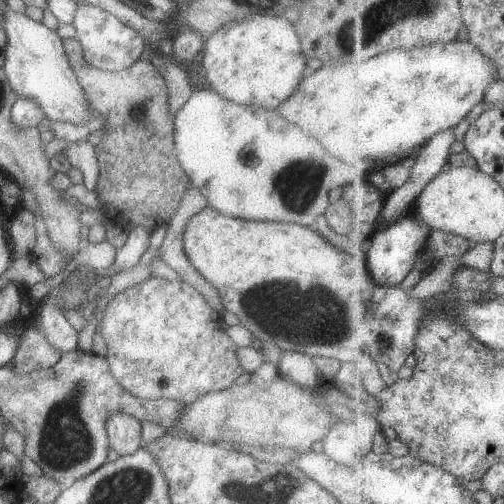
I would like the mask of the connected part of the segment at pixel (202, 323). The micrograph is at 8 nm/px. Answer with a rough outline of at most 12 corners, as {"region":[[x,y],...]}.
{"region":[[179,279],[102,303],[115,382],[184,404],[243,368],[228,326]]}

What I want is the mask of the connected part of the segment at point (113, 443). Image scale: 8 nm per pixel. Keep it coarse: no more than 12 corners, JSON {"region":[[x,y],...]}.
{"region":[[123,412],[105,420],[110,448],[118,456],[143,443],[140,422]]}

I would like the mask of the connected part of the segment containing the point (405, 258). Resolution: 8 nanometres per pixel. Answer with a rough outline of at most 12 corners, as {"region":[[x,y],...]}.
{"region":[[414,210],[367,237],[377,284],[393,288],[427,252],[432,228]]}

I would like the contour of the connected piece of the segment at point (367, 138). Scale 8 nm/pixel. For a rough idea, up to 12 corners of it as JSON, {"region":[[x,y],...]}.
{"region":[[470,39],[319,68],[285,118],[372,169],[497,82]]}

